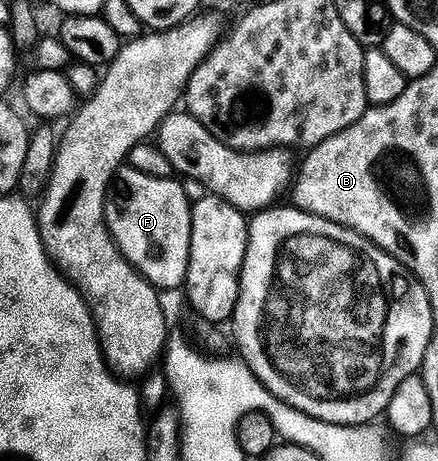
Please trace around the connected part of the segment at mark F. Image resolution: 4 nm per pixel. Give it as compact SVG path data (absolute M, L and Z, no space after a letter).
M131 167L121 168L104 203L104 218L122 255L157 290L176 289L188 280L192 206L176 179L158 179Z

